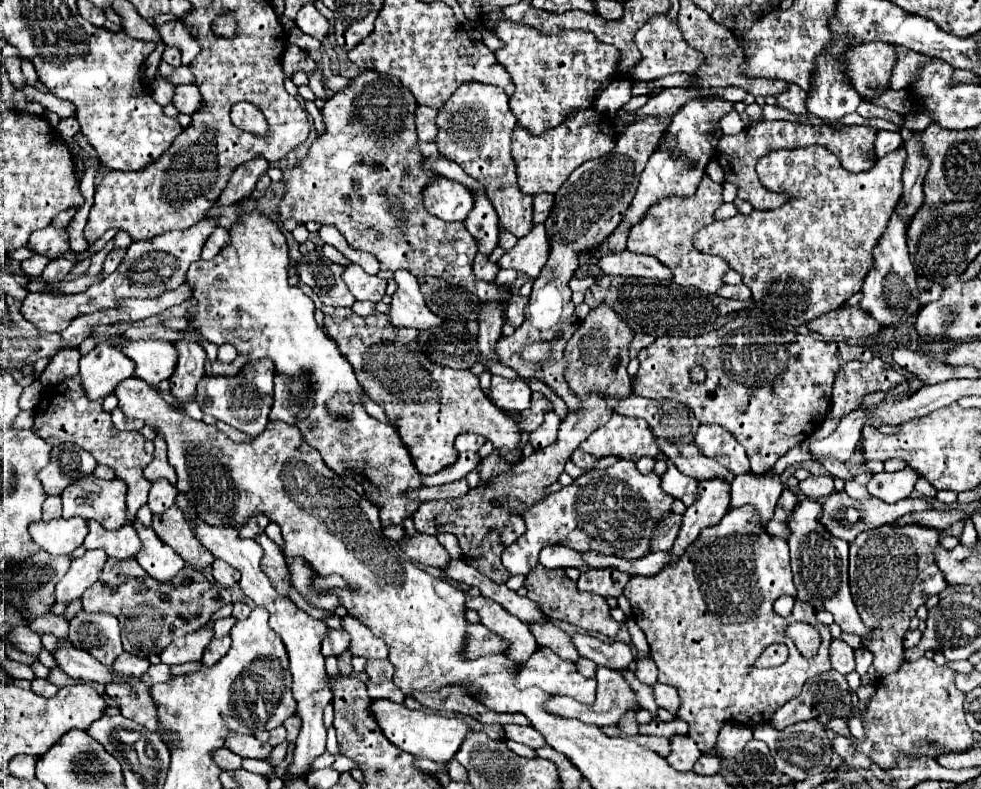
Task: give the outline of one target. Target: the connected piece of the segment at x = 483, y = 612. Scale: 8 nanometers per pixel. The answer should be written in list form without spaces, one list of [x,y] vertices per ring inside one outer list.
[[[465,590],[463,594],[467,600],[467,608],[479,614],[481,624],[489,630],[495,630],[495,634],[503,634],[503,638],[511,642],[511,650],[507,650],[509,658],[523,664],[537,650],[537,642],[529,630],[529,624],[523,624],[519,618],[511,616],[501,604],[485,596],[471,596],[469,590]]]

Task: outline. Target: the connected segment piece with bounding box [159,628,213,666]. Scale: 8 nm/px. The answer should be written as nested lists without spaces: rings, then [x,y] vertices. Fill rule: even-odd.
[[[203,628],[199,632],[187,634],[183,638],[175,638],[161,654],[161,662],[163,664],[185,664],[191,660],[201,660],[203,650],[207,648],[207,644],[213,638],[213,630],[211,628]]]

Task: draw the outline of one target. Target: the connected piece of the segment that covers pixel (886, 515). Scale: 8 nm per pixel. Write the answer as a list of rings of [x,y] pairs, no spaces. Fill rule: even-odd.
[[[833,492],[827,498],[827,502],[823,504],[823,512],[819,516],[819,522],[823,526],[827,526],[827,530],[835,538],[843,538],[845,542],[853,542],[859,532],[865,532],[865,530],[871,530],[871,528],[879,528],[883,524],[891,524],[895,518],[901,518],[903,514],[919,512],[919,510],[927,510],[927,508],[931,508],[931,506],[925,500],[921,500],[921,498],[905,498],[905,500],[899,500],[895,504],[881,502],[879,498],[871,498],[871,502],[855,502],[845,492]]]

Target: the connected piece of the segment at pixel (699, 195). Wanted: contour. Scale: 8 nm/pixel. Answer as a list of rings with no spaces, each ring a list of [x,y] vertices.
[[[707,174],[703,176],[695,196],[691,198],[665,198],[659,202],[659,206],[653,206],[651,212],[647,212],[647,218],[639,222],[639,226],[631,228],[627,238],[627,250],[639,252],[639,254],[651,254],[655,256],[663,266],[667,266],[673,274],[673,282],[681,286],[695,286],[703,292],[715,294],[725,284],[723,276],[727,270],[731,270],[729,262],[703,254],[693,246],[693,236],[707,224],[715,222],[715,210],[723,204],[721,198],[721,184],[715,184]]]

